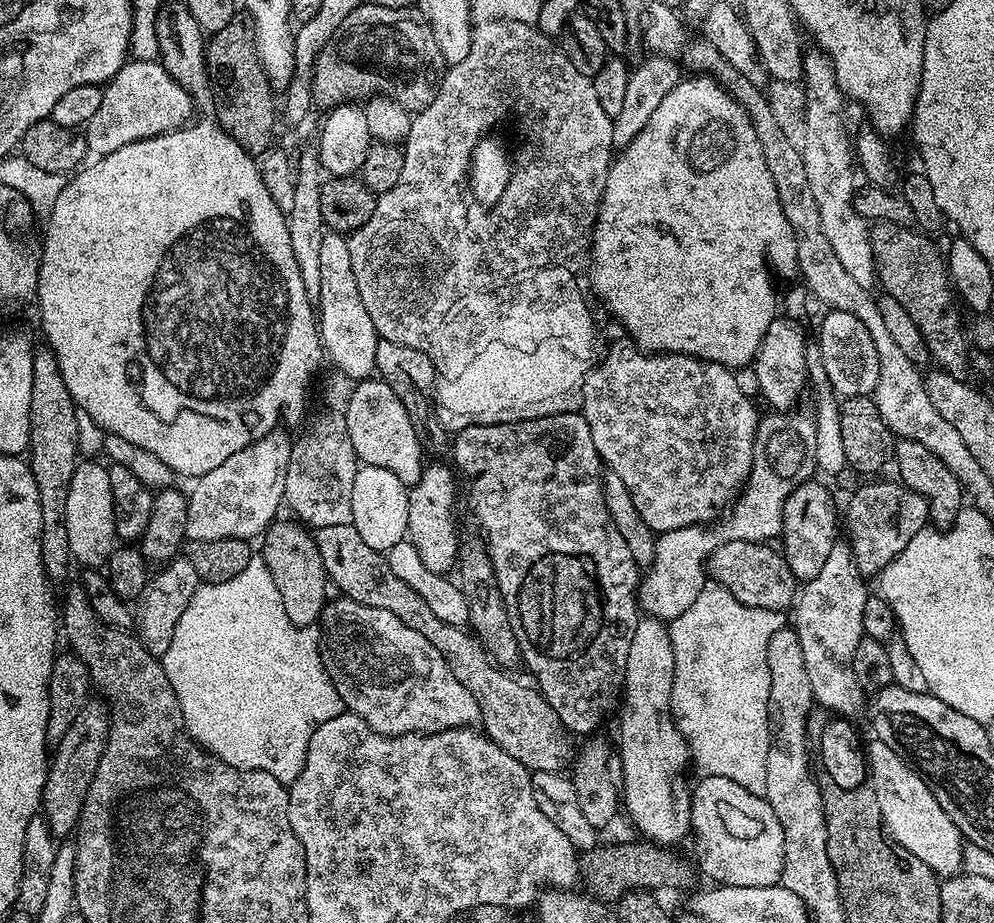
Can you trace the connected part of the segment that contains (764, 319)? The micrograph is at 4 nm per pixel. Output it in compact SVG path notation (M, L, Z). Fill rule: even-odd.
M692 74L681 79L678 86L674 86L674 90L670 90L670 94L666 94L666 98L662 98L662 106L658 106L658 110L654 110L654 114L650 117L650 122L646 122L646 126L634 138L634 142L630 142L628 147L623 149L613 159L608 173L608 182L606 185L606 197L608 196L608 204L601 203L598 208L598 230L593 231L592 243L590 245L590 261L592 260L592 288L598 295L604 299L604 304L620 319L620 324L625 328L627 335L637 348L653 354L679 354L681 356L694 356L697 360L707 360L709 364L723 364L724 367L733 370L740 370L743 364L751 365L756 358L756 351L762 342L762 338L766 334L766 330L770 326L772 320L778 316L778 295L772 289L772 276L768 273L768 252L767 248L772 248L774 255L780 259L780 264L784 268L793 267L796 258L796 243L794 242L794 232L790 226L790 222L786 222L786 214L782 214L782 206L778 202L778 190L774 190L774 178L770 178L770 170L766 167L766 158L762 158L762 146L758 143L758 134L754 134L754 126L750 122L750 118L746 114L746 110L735 98L728 93L720 84L717 84L713 77L707 74Z

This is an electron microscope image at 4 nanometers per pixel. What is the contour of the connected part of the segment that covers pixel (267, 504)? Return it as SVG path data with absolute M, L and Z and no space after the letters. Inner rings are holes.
M275 433L248 444L238 454L226 458L222 466L214 466L199 477L188 496L186 537L188 540L225 540L238 538L251 541L268 531L277 519L276 511L284 499L284 475L292 444L286 437Z

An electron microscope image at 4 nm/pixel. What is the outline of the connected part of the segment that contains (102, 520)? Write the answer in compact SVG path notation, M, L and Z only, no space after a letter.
M79 461L71 476L66 496L67 546L73 559L81 567L96 570L103 567L112 549L116 546L116 531L113 516L113 488L105 465Z

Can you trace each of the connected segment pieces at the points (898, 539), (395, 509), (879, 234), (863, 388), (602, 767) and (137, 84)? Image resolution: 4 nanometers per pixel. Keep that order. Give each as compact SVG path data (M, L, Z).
M879 479L878 484L864 484L848 500L848 509L842 512L842 528L848 531L846 543L852 548L852 561L856 563L856 568L860 571L861 577L872 578L879 577L880 573L888 567L888 563L929 523L928 503L920 494L905 484L893 482L891 479Z
M365 464L357 469L351 494L352 524L371 549L390 552L407 537L407 491L407 487L398 480L398 476L386 468Z
M876 222L870 228L870 246L879 287L884 287L883 291L890 298L906 306L914 318L914 326L922 330L931 363L939 371L959 380L965 379L969 375L967 372L970 372L970 344L966 339L966 324L960 321L961 309L954 303L948 265L941 249L940 252L936 249L931 235L915 227L886 223Z
M831 310L823 314L818 341L830 386L840 398L872 396L878 386L878 350L874 347L874 338L870 338L870 330L866 330L862 318L854 318L854 314Z
M595 735L589 737L583 744L585 744L579 754L577 760L573 761L570 779L575 788L575 793L578 796L578 804L582 809L582 814L585 815L590 823L590 826L595 828L597 839L603 844L630 844L635 841L636 830L635 827L627 820L627 817L620 809L620 790L612 778L612 768L610 762L610 746L607 742L609 740L603 735Z
M129 59L103 85L103 90L102 106L98 106L94 118L90 118L86 126L89 153L97 157L114 154L114 150L122 150L122 146L135 140L175 132L193 119L192 97L185 88L178 86L178 82L174 82L174 78L170 78L164 65L155 60Z

